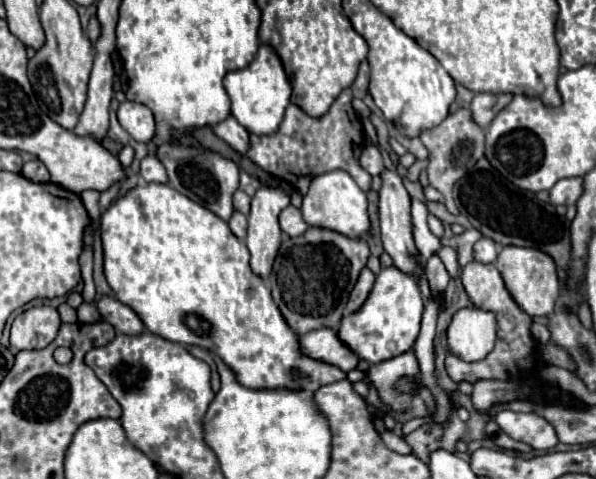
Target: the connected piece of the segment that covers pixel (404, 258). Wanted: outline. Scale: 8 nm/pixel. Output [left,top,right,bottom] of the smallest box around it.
[379,169,423,273]

